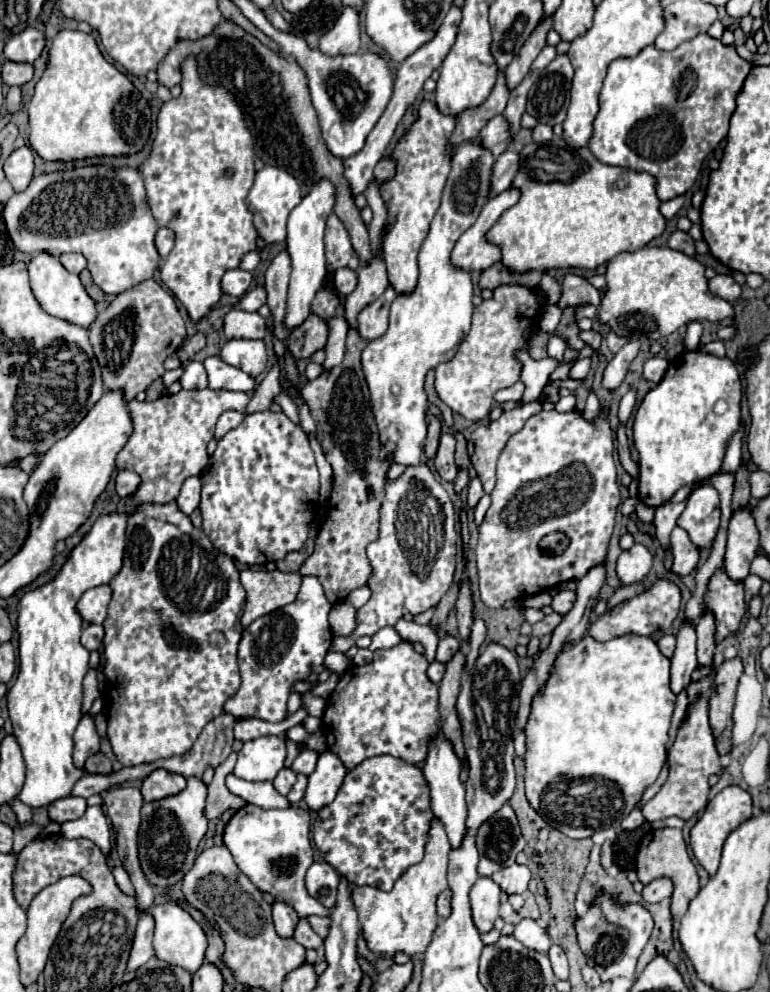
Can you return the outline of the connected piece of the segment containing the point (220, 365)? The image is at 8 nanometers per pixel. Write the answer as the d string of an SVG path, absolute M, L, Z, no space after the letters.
M218 356L206 358L204 368L208 372L208 386L212 390L240 390L240 392L252 392L254 380L244 374L240 368L228 366Z

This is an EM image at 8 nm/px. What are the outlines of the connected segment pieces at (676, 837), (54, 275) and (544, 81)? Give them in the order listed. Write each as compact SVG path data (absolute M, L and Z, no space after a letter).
M664 828L664 830L652 830L644 836L640 850L638 850L638 858L636 858L636 874L638 880L642 884L648 884L656 878L670 878L674 884L674 892L672 892L672 902L670 902L670 910L672 910L672 922L674 922L674 930L680 924L682 916L688 910L688 902L698 894L700 886L698 886L698 874L696 868L688 856L688 848L682 836L682 830L678 828Z
M42 252L42 254L36 254L32 258L32 262L28 264L28 270L30 270L30 284L32 284L32 292L38 300L38 304L52 316L56 318L62 318L70 324L76 324L76 326L82 326L82 328L90 328L92 320L96 320L96 304L94 300L86 294L80 278L76 274L70 274L58 258Z
M566 54L556 56L528 92L526 112L542 124L562 124L570 104L572 64Z

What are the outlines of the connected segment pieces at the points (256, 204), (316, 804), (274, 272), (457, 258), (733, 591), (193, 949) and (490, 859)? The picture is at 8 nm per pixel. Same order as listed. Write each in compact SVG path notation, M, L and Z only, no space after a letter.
M264 166L260 172L256 172L256 180L254 180L254 186L250 188L250 192L246 196L246 204L254 216L256 232L266 244L278 244L278 242L286 240L288 214L292 212L292 208L296 204L300 204L300 200L302 200L300 186L288 172L274 168L274 166Z
M328 750L322 752L318 758L318 764L316 764L316 770L308 776L310 782L308 782L308 788L304 794L308 808L318 812L320 808L332 804L346 774L348 774L348 770L338 760L338 756L334 756Z
M284 248L280 254L274 256L266 270L266 292L268 292L268 306L276 322L274 334L284 340L286 330L284 330L284 310L286 310L286 292L288 292L288 280L290 280L290 256L288 250Z
M508 188L506 192L486 202L478 220L458 238L452 250L454 268L460 268L464 272L474 272L474 270L482 272L492 264L500 262L500 248L494 244L488 244L484 236L494 226L494 222L502 216L502 212L518 202L518 198L520 198L520 192L516 188Z
M720 568L708 582L704 606L716 616L716 642L734 634L744 616L744 588Z
M174 902L154 906L152 918L156 924L156 930L154 930L154 954L156 954L156 958L168 962L170 966L180 966L186 972L194 974L204 962L204 952L208 946L206 934L202 932L198 922L194 922L194 918L186 910L182 910L180 906L176 906Z
M504 804L476 832L476 848L480 852L478 874L490 878L500 868L514 864L516 854L522 852L524 846L526 840L520 834L516 814L510 804Z

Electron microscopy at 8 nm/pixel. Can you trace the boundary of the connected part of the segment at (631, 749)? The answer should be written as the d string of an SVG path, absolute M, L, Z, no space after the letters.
M626 634L608 642L596 642L590 636L584 636L582 640L566 646L554 660L552 666L552 674L546 680L544 688L540 692L536 692L536 696L532 698L532 710L528 716L528 724L526 724L526 772L524 772L524 780L526 780L526 798L530 802L530 806L556 830L560 830L562 834L566 834L568 838L588 838L598 830L604 830L608 826L612 826L616 820L622 820L628 816L628 812L638 804L638 800L642 798L644 790L654 784L654 780L658 778L664 762L666 762L666 742L668 742L668 728L670 728L670 720L672 720L672 712L674 712L674 702L676 696L672 694L670 686L670 660L666 656L662 656L662 652L658 650L656 642L652 638L646 636L636 636L636 634Z

